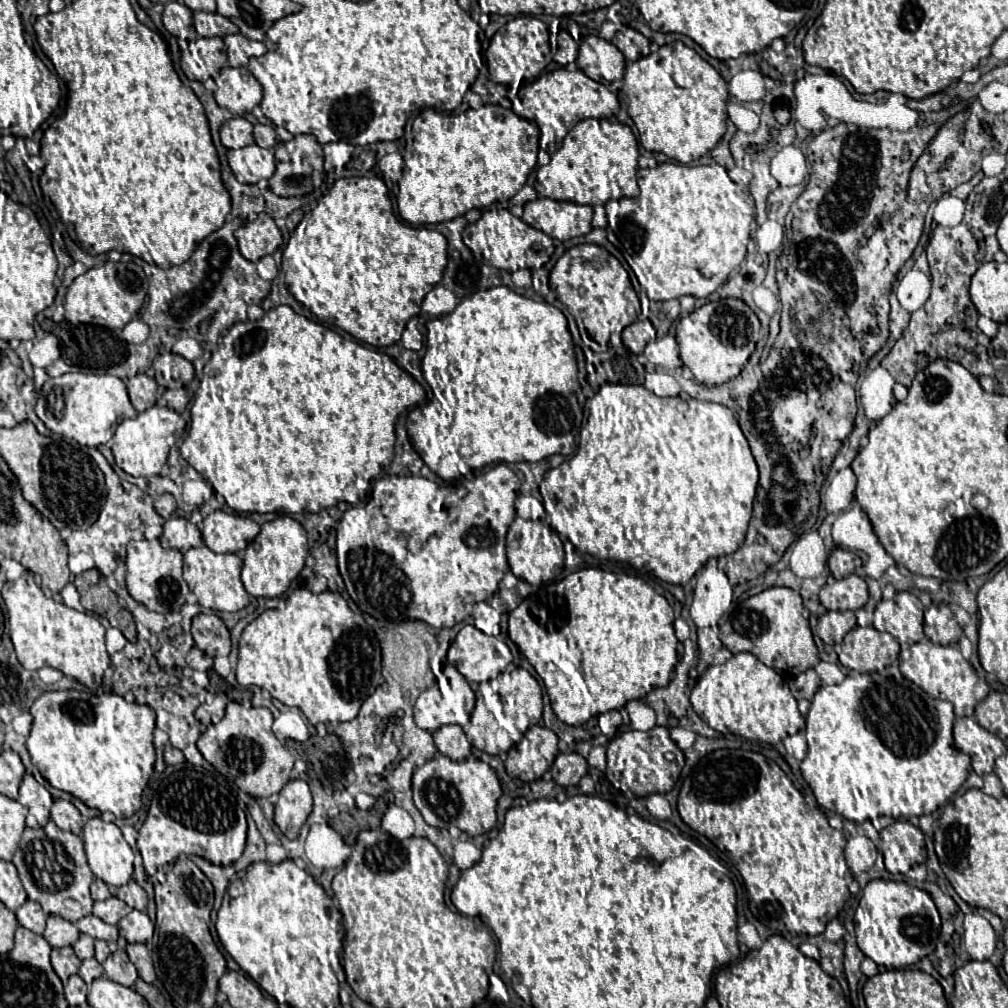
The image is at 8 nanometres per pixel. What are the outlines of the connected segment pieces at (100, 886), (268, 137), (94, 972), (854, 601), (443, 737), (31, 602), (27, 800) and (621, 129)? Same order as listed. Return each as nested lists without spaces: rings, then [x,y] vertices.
[[[95,880],[93,886],[91,886],[91,898],[93,900],[107,900],[111,894],[107,890],[107,884],[101,882],[101,880]]]
[[[257,124],[253,129],[255,144],[261,148],[273,148],[279,144],[279,136],[274,127],[269,125]]]
[[[89,958],[89,960],[83,960],[81,962],[81,968],[79,968],[79,972],[77,972],[81,978],[83,978],[83,982],[89,986],[95,978],[101,978],[103,976],[103,966],[95,960],[95,958]]]
[[[851,574],[843,580],[829,580],[819,592],[819,600],[827,610],[859,610],[867,602],[867,596],[869,596],[867,594],[867,584],[857,574]]]
[[[457,724],[441,726],[439,730],[433,732],[433,738],[435,738],[437,750],[453,760],[461,760],[463,756],[471,754],[471,744],[465,738],[465,732],[461,730],[461,726]]]
[[[31,572],[23,574],[19,580],[5,582],[1,596],[9,612],[9,636],[23,668],[39,670],[51,666],[89,690],[101,686],[103,672],[109,666],[109,654],[105,650],[105,626],[97,618],[45,598]]]
[[[27,774],[21,782],[17,802],[21,802],[29,810],[26,817],[27,827],[43,828],[49,822],[49,808],[53,804],[53,798],[31,774]]]
[[[583,120],[563,140],[563,146],[551,156],[551,162],[547,166],[537,168],[537,182],[541,184],[541,194],[551,200],[567,200],[575,204],[605,204],[607,200],[619,200],[619,198],[633,198],[639,194],[637,186],[637,158],[639,148],[637,140],[629,126],[623,124],[611,124],[605,120],[605,132],[601,128],[599,120]]]

